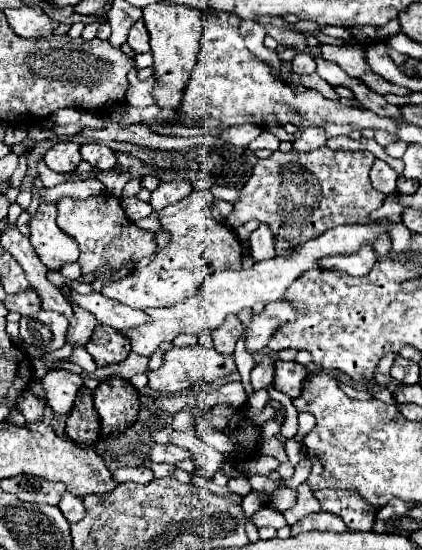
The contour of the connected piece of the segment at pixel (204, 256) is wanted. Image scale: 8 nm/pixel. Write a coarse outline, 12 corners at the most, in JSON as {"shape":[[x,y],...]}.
{"shape":[[211,190],[159,212],[171,234],[145,268],[101,294],[131,308],[193,296],[241,270],[241,242],[213,220]]}

